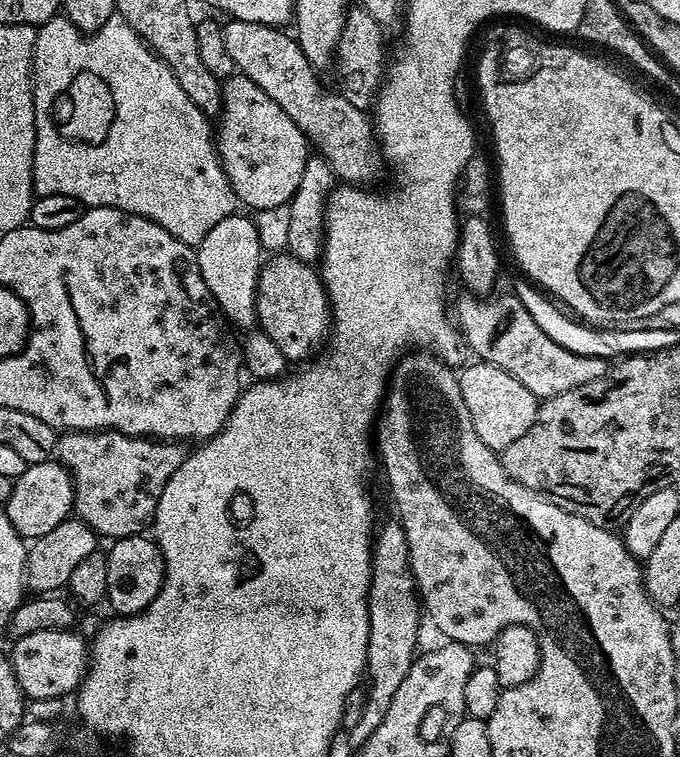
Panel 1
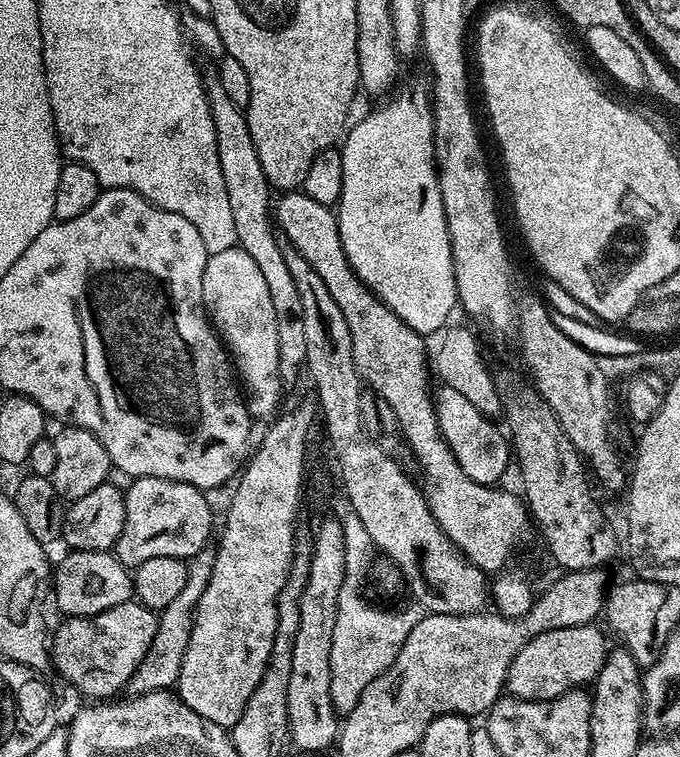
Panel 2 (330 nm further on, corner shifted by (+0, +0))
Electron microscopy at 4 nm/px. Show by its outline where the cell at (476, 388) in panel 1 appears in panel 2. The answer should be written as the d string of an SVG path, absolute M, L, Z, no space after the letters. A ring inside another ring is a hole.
M443 386L437 387L437 389L434 392L436 425L440 427L442 438L454 454L458 466L462 466L462 474L466 474L466 478L479 484L499 485L503 472L510 463L509 437L505 435L502 428L502 433L500 433L495 419L478 414L478 410L474 410L473 404L468 399L462 398L462 394L458 394L458 390L450 390Z

